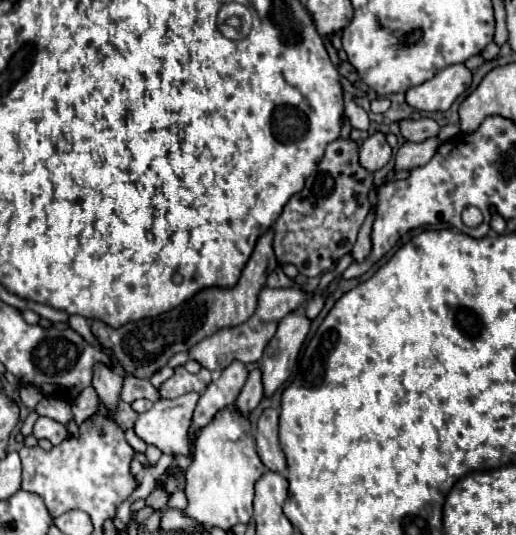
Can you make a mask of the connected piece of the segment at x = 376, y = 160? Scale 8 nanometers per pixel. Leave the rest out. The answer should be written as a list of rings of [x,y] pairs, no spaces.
[[[374,133],[364,141],[360,149],[360,165],[366,171],[374,173],[382,169],[390,159],[392,159],[392,149],[386,143],[386,137],[382,133]]]

